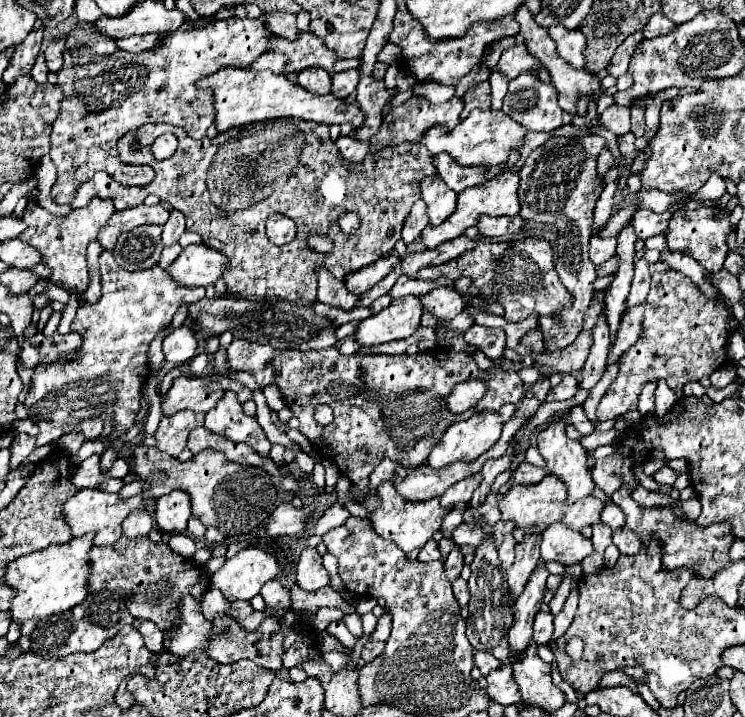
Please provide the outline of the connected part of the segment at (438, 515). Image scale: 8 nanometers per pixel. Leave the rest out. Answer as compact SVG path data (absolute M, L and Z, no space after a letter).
M391 479L383 481L377 491L379 491L379 497L383 503L371 513L373 529L377 531L377 535L393 541L405 553L409 553L413 549L421 549L433 537L433 533L441 527L443 517L451 511L451 507L441 507L439 499L431 499L425 503L405 503L405 499L401 499L401 495L397 495Z

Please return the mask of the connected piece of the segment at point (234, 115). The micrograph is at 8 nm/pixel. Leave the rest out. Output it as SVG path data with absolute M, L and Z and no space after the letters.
M227 67L221 69L197 83L201 89L213 89L215 91L215 125L219 131L227 131L231 127L247 125L253 121L263 119L277 119L277 117L295 117L325 125L343 125L349 123L353 129L363 127L365 113L357 107L357 101L345 103L343 99L337 99L331 95L313 95L305 91L301 85L291 83L285 75L275 75L271 71L251 71L243 67Z

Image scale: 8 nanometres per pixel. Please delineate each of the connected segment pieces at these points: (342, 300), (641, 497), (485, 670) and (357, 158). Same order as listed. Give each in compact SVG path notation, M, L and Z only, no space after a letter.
M321 269L317 273L317 279L319 279L319 287L317 287L317 299L321 303L327 303L331 307L337 307L337 309L343 309L343 311L351 311L359 297L349 293L343 285L343 281L335 279L327 269Z
M637 487L637 491L633 491L633 499L637 499L637 503L639 503L639 505L643 505L643 507L651 507L651 505L665 505L665 503L669 503L669 501L665 501L659 493L651 493L651 491L643 489L643 487Z
M475 651L473 661L475 661L475 667L483 673L483 677L489 675L489 671L493 671L495 667L501 665L501 661L497 657L493 657L491 653L485 653L485 651Z
M339 137L335 141L339 153L343 159L347 159L349 163L361 163L365 159L365 155L369 153L369 143L365 141L357 141L351 137Z

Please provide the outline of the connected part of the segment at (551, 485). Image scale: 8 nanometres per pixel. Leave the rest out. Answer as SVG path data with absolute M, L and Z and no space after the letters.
M547 475L537 485L513 485L511 491L499 501L501 519L503 521L513 519L521 531L529 531L533 527L545 529L551 523L565 523L565 525L571 525L575 531L581 531L587 525L601 523L603 507L605 507L605 503L593 495L579 499L575 503L569 503L567 501L567 487L555 475Z

